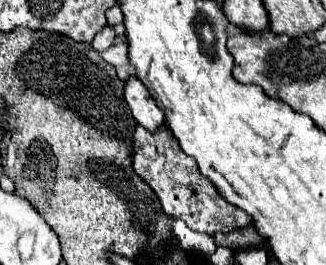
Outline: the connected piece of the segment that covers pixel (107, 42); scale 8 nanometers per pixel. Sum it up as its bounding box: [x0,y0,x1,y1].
[93,26,115,52]

